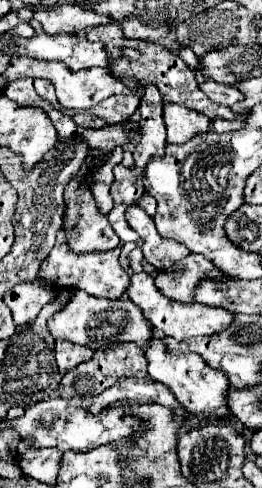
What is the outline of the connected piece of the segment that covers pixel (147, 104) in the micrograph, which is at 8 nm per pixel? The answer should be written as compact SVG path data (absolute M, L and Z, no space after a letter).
M146 86L140 100L140 128L142 138L134 148L134 162L138 168L146 168L150 156L162 156L166 148L166 126L162 120L162 98L156 86Z

